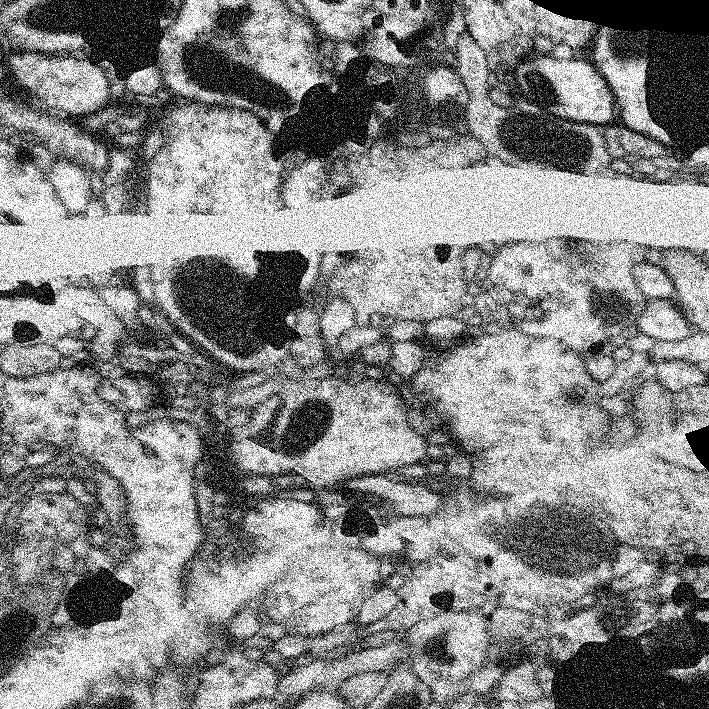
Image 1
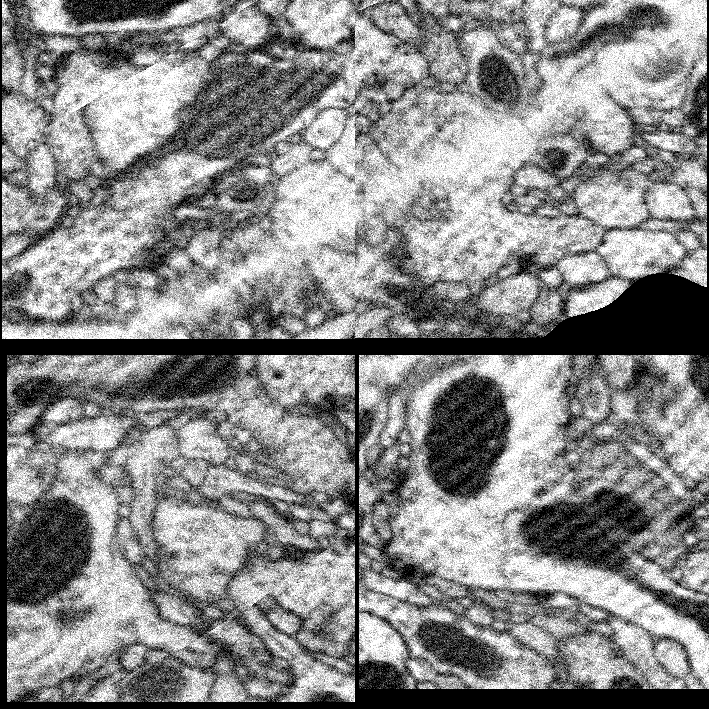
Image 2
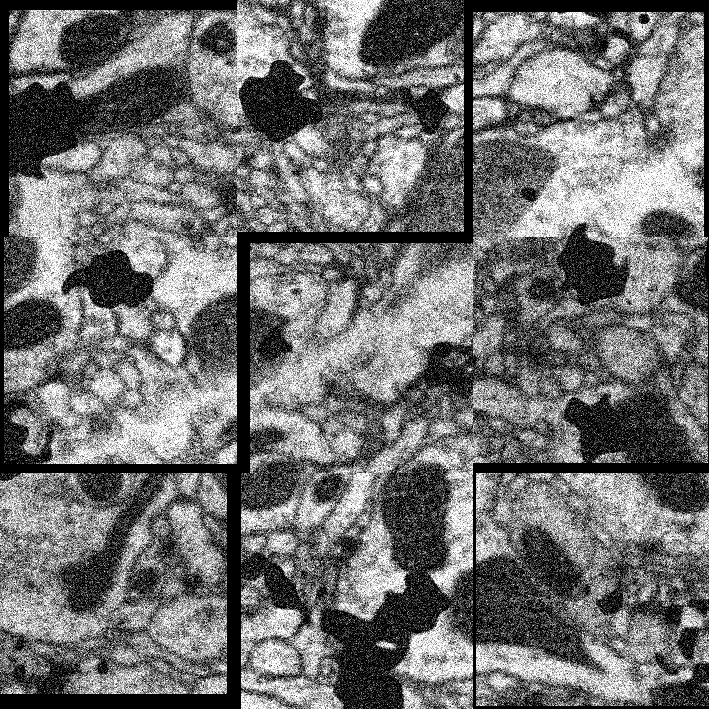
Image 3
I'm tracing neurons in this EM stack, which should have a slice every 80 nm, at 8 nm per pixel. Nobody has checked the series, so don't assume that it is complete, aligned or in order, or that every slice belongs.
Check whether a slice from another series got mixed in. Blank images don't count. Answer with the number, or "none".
none

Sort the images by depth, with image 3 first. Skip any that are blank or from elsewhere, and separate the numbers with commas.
3, 2, 1

